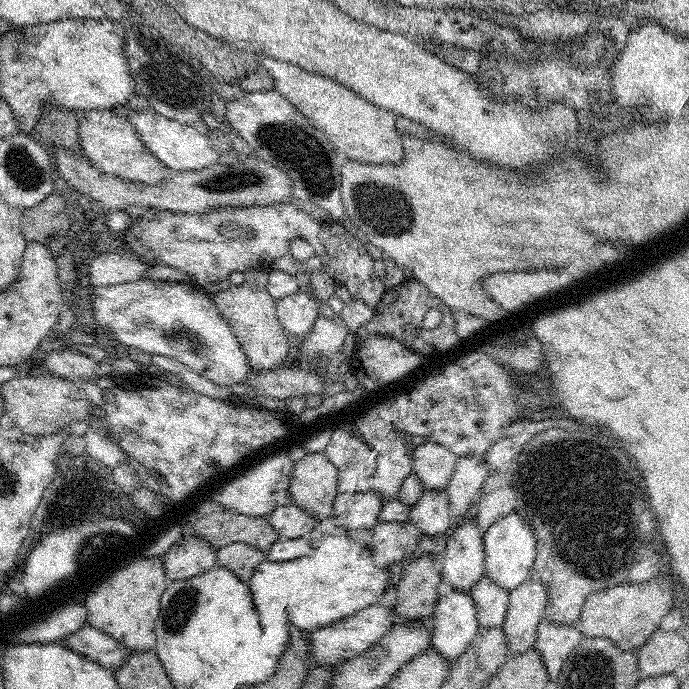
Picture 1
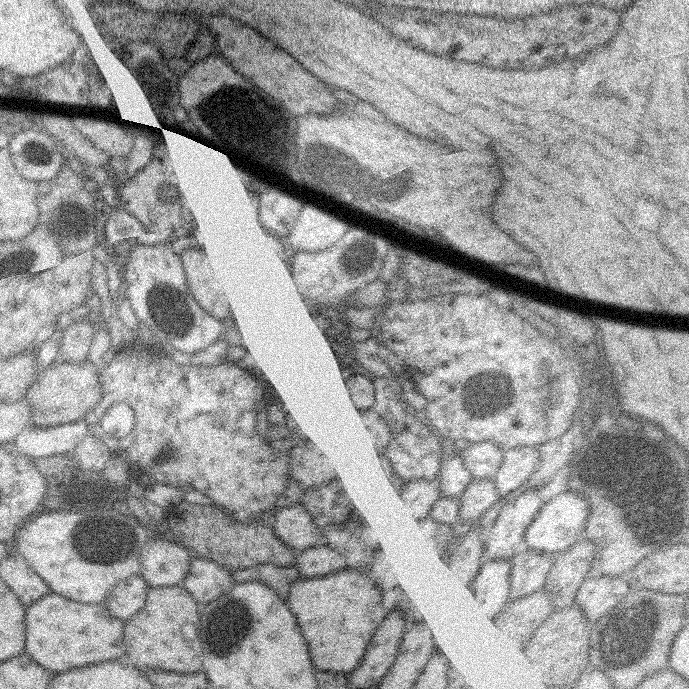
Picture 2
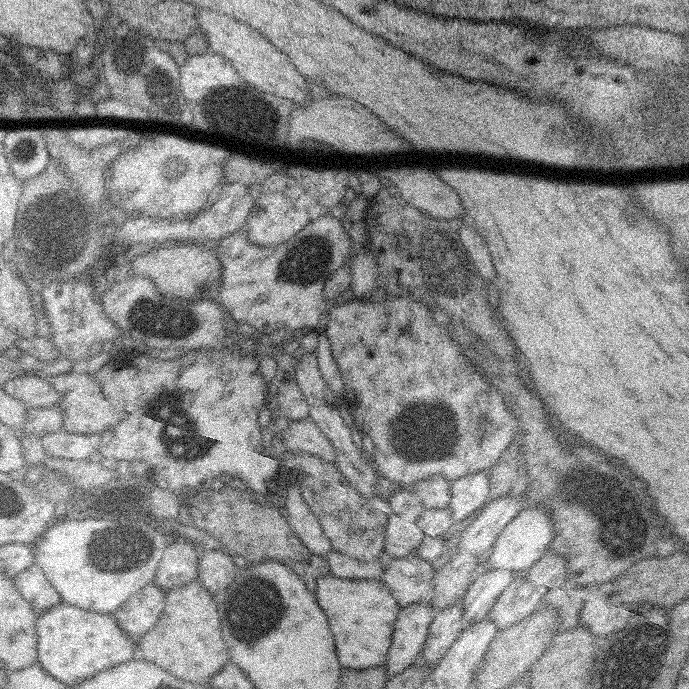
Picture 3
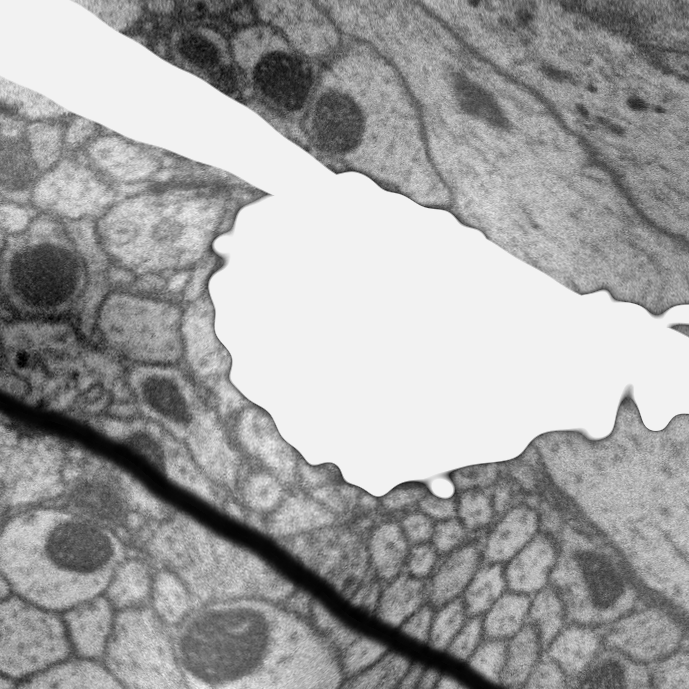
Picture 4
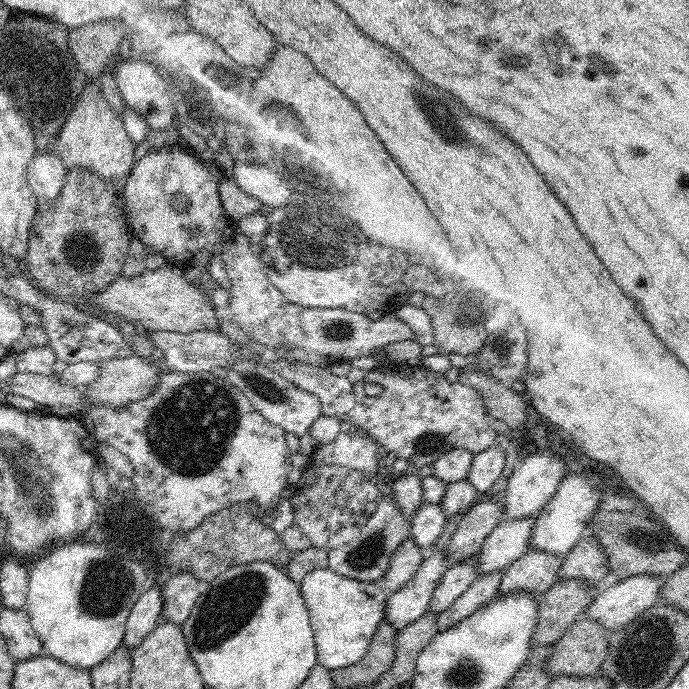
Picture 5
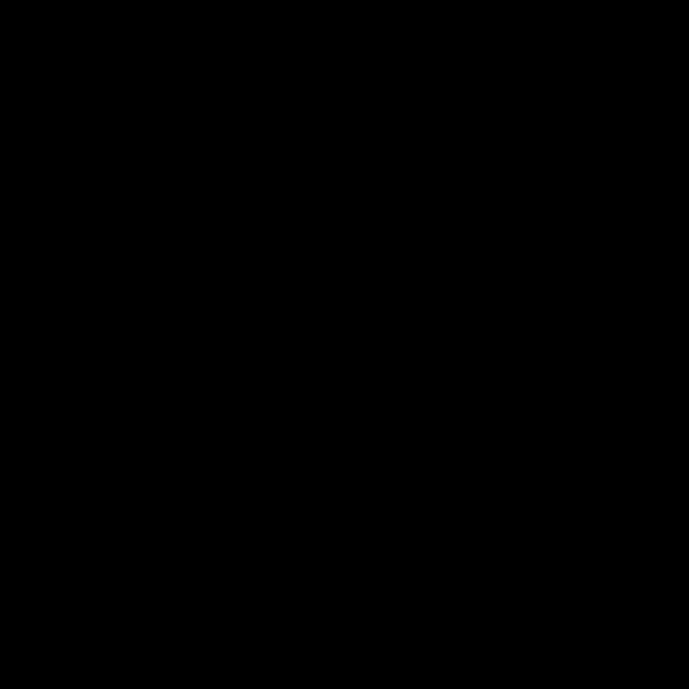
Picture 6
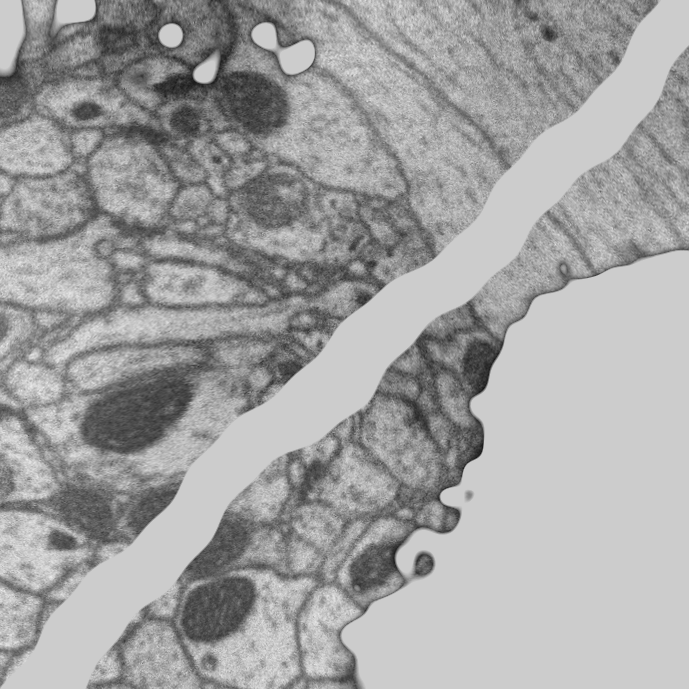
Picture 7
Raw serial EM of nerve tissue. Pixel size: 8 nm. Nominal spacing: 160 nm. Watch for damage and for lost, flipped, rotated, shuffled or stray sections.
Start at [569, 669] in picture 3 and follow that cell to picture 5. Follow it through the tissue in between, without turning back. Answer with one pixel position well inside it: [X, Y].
[582, 650]

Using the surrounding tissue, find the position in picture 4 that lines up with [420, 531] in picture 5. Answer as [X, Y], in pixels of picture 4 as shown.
[420, 560]

